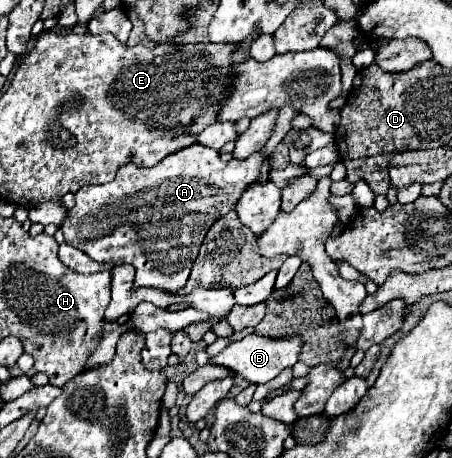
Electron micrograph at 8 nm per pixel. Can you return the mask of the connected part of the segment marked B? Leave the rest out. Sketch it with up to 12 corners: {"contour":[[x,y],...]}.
{"contour":[[252,334],[210,362],[252,384],[298,362],[300,338]]}

